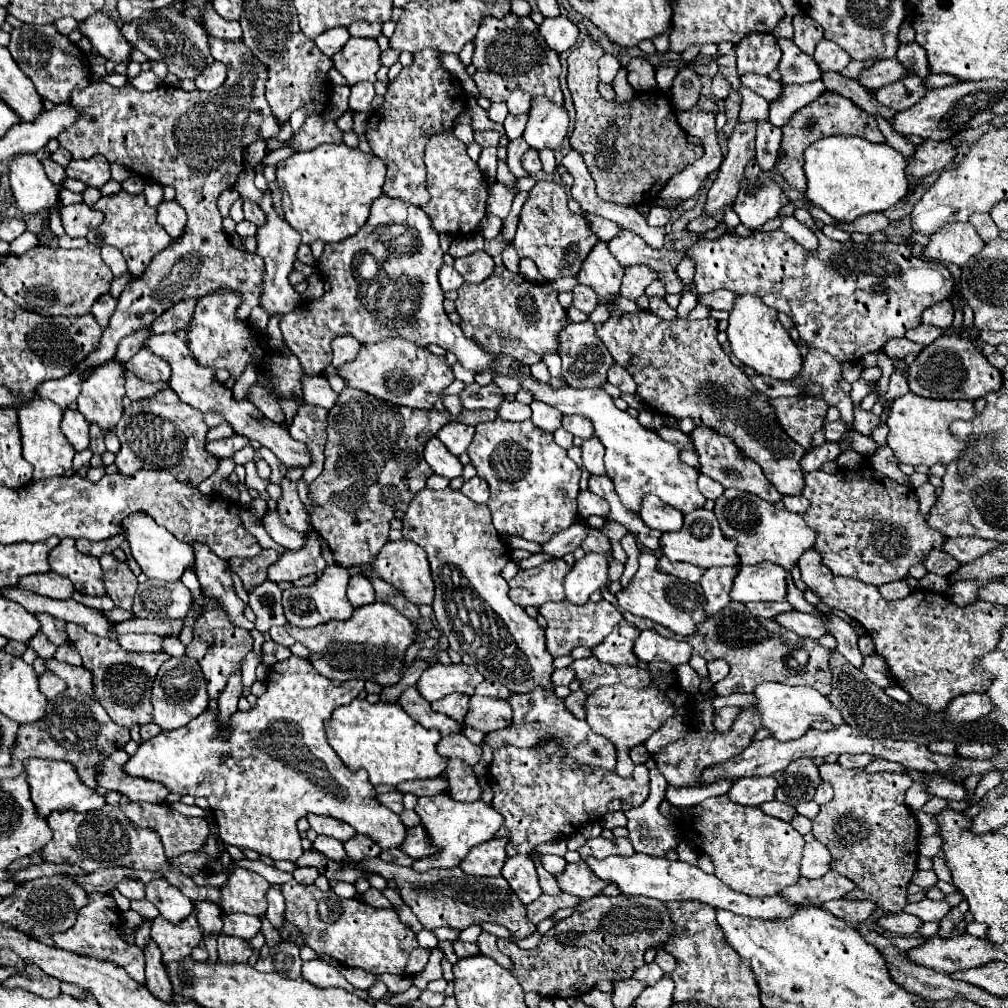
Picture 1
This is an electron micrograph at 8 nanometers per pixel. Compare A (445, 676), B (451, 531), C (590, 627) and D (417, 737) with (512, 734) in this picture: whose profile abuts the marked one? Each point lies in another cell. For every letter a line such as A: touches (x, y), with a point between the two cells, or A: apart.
A: apart
B: touches (531, 689)
C: apart
D: apart

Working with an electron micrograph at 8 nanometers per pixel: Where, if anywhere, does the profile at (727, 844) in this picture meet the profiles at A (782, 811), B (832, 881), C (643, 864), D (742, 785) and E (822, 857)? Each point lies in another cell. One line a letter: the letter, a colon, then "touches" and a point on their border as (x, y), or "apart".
A: touches (772, 815)
B: touches (792, 884)
C: touches (742, 892)
D: touches (739, 803)
E: touches (801, 859)

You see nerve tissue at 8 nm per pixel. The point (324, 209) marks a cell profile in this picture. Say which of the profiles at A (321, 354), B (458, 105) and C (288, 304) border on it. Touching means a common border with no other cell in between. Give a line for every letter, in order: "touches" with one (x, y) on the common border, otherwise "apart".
A: touches (361, 227)
B: touches (385, 171)
C: touches (293, 228)

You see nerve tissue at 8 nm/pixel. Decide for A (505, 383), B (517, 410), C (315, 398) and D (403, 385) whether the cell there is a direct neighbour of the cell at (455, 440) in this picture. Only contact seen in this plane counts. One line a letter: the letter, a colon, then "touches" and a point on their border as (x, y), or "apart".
A: apart
B: apart
C: apart
D: apart

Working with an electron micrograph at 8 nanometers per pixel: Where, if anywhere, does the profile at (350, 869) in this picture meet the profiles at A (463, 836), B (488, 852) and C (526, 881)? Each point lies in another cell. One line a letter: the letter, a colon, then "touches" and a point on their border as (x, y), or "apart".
A: touches (433, 868)
B: touches (477, 875)
C: touches (513, 891)

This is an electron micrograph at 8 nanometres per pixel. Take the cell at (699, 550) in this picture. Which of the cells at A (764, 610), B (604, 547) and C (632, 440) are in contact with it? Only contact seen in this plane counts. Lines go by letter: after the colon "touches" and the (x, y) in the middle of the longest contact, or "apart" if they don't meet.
A: apart
B: apart
C: touches (694, 510)

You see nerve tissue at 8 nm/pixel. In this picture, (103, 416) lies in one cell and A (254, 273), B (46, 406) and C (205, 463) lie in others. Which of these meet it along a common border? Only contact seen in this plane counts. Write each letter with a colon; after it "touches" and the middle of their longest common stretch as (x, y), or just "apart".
A: touches (104, 362)
B: apart
C: touches (119, 418)

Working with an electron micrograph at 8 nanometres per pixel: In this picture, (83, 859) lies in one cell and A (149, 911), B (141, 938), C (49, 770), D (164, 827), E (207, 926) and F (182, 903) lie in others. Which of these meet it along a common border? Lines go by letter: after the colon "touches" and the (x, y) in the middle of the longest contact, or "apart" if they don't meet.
A: apart
B: apart
C: touches (74, 810)
D: touches (146, 827)
E: touches (208, 899)
F: touches (179, 889)

